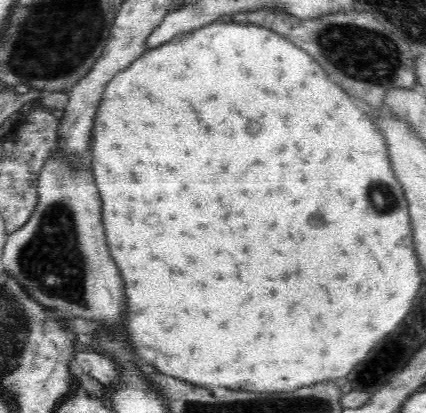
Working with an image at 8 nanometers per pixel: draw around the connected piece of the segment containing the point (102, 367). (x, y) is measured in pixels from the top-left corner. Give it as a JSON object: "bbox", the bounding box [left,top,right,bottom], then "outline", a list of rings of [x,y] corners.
{"bbox":[70,350,120,388],"outline":[[[88,350],[76,352],[74,360],[70,362],[72,376],[87,375],[98,380],[105,388],[114,388],[120,384],[120,366],[116,365],[108,356],[102,356],[100,352]]]}

